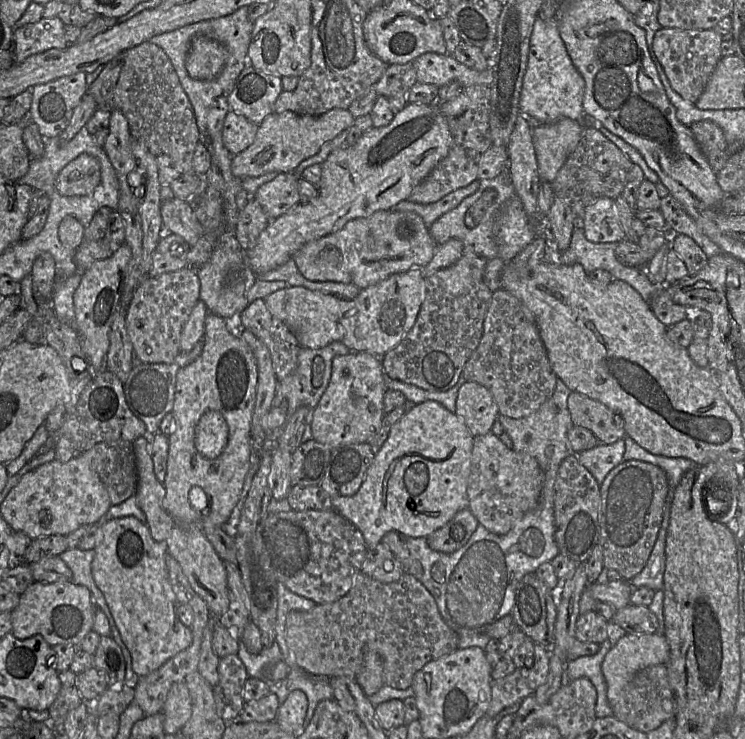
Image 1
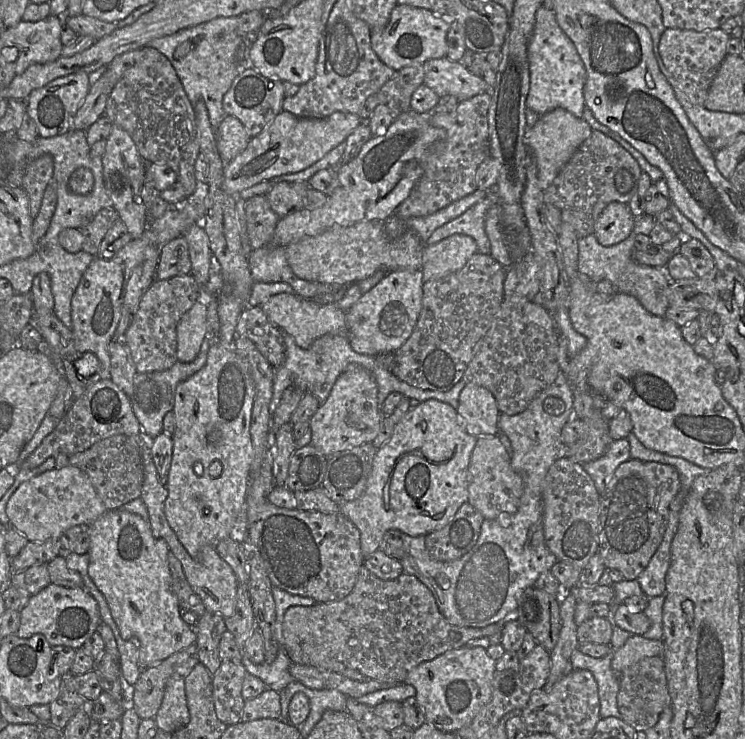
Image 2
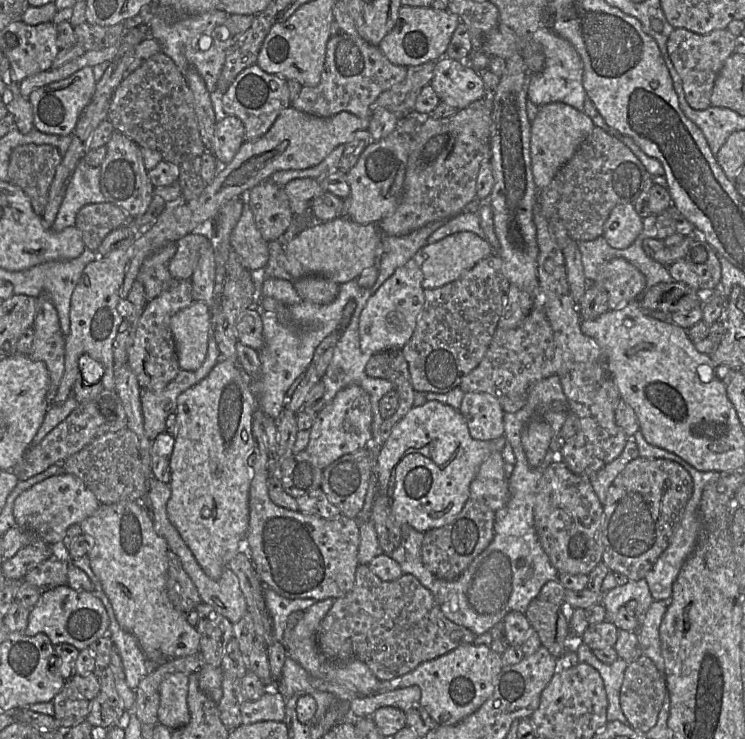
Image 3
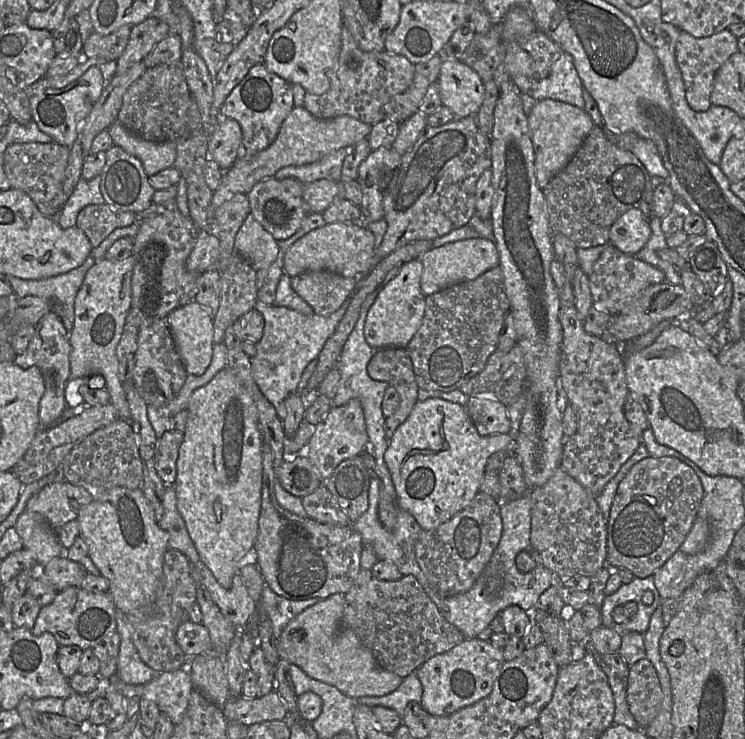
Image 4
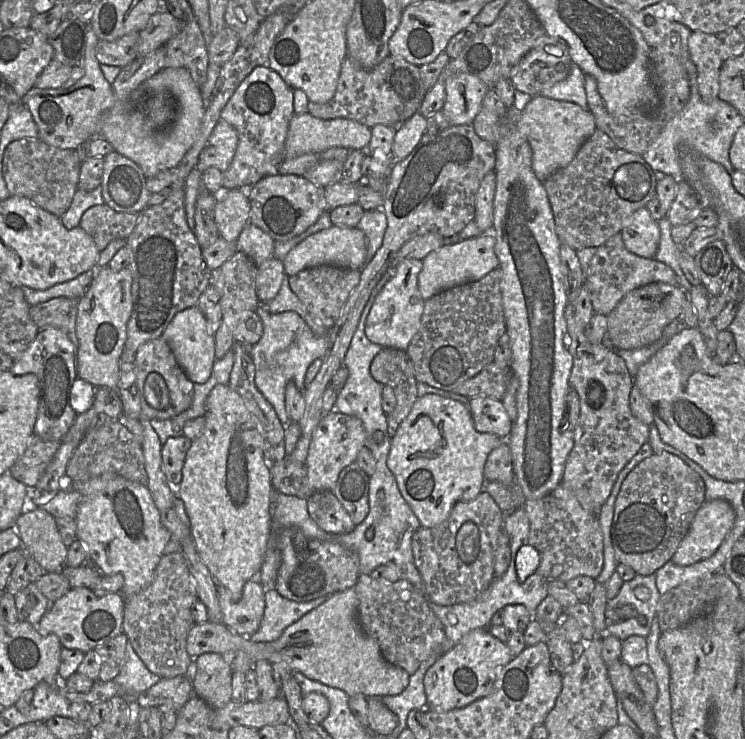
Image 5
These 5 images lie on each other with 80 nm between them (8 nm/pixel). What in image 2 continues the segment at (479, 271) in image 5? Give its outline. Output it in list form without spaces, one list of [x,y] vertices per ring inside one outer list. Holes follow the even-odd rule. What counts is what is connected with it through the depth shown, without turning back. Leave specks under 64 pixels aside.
[[[453,234],[432,245],[425,244],[421,264],[423,282],[460,270],[477,252],[475,240],[463,234]]]

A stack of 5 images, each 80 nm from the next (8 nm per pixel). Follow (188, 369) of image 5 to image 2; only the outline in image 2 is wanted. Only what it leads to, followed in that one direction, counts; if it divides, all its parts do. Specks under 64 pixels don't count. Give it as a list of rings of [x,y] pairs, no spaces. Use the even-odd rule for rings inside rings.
[[[199,298],[181,317],[177,325],[177,358],[183,363],[193,362],[209,335],[207,301]]]

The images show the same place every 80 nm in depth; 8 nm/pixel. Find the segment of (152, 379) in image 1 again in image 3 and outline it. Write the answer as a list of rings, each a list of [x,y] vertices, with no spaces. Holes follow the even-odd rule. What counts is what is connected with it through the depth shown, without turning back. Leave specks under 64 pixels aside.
[[[210,336],[206,358],[196,371],[180,370],[162,390],[140,389],[144,431],[150,440],[166,432],[167,417],[176,412],[178,396],[204,379],[221,359],[214,336]]]

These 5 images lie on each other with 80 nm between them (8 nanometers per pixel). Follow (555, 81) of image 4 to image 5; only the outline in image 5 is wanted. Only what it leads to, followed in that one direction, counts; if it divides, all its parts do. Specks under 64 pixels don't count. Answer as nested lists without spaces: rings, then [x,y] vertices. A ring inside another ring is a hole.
[[[573,62],[568,76],[552,87],[543,90],[540,95],[555,100],[572,102],[585,110],[588,109],[585,92],[585,74]]]

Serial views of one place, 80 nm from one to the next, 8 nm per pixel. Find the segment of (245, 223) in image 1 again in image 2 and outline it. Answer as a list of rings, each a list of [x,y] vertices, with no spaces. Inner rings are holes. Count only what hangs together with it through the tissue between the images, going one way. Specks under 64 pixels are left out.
[[[265,195],[246,200],[247,235],[252,249],[271,244],[280,217],[271,209]]]

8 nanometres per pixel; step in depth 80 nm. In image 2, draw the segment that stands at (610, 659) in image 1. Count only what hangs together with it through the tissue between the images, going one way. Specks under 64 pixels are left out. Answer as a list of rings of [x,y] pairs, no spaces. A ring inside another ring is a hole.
[[[632,634],[621,648],[613,651],[611,668],[622,675],[630,665],[645,657],[662,656],[663,651],[662,640],[652,640],[643,635]]]

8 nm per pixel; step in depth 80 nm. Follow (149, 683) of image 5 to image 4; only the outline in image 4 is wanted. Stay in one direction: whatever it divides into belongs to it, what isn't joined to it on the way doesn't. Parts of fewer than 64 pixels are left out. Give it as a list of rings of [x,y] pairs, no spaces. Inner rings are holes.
[[[116,610],[116,632],[120,636],[117,678],[129,685],[144,685],[151,682],[158,673],[139,657],[129,631],[129,623],[119,610]]]

